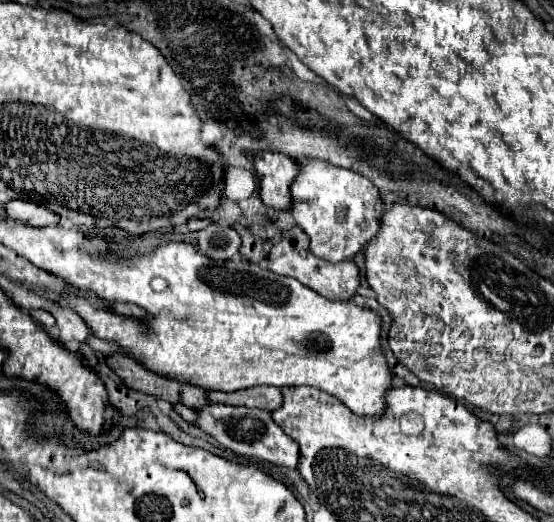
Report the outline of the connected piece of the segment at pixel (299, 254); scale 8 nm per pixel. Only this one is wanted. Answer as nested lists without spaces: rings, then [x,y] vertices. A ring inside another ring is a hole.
[[[296,225],[292,229],[284,231],[280,241],[272,245],[266,261],[268,261],[270,271],[298,279],[300,283],[304,283],[306,287],[310,287],[312,291],[316,291],[318,295],[322,295],[326,299],[350,301],[358,293],[358,287],[360,287],[360,269],[354,261],[330,263],[330,261],[320,261],[320,257],[312,257],[310,249],[308,249],[308,235]]]

